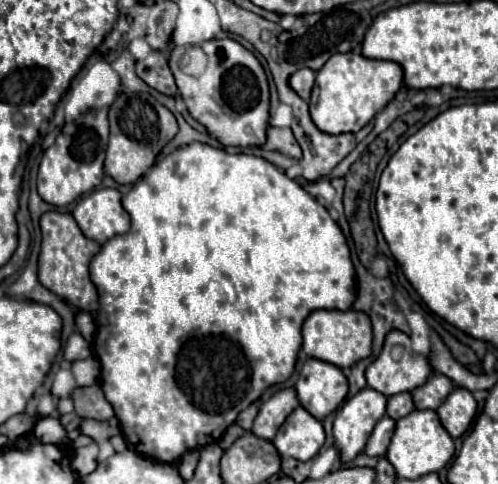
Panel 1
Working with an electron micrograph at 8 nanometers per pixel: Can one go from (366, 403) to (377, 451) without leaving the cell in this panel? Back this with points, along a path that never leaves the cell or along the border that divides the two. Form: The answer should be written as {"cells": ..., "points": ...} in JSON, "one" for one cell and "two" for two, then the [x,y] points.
{"cells":"two","points":[[364,452],[365,445],[375,425],[382,419],[382,416],[386,416]]}

